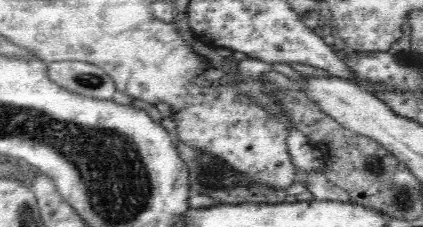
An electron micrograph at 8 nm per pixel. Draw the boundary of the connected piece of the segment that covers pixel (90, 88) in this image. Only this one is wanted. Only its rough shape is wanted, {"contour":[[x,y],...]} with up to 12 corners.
{"contour":[[56,61],[49,80],[74,94],[110,100],[114,81],[95,64]]}

